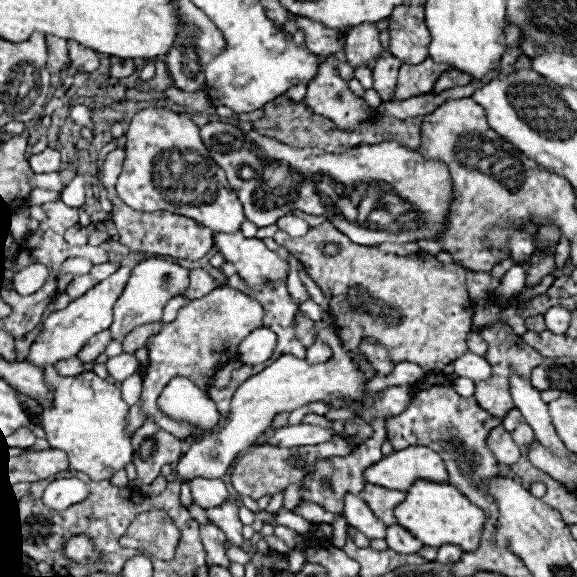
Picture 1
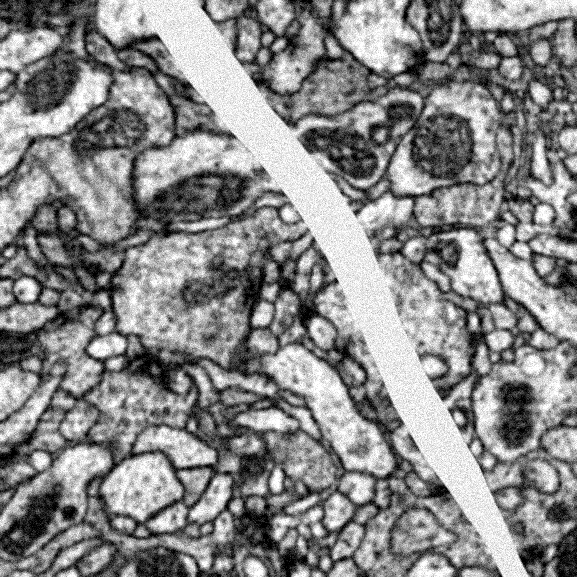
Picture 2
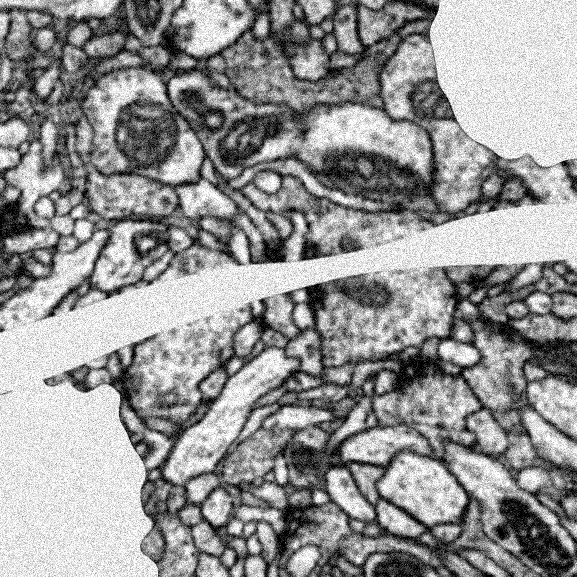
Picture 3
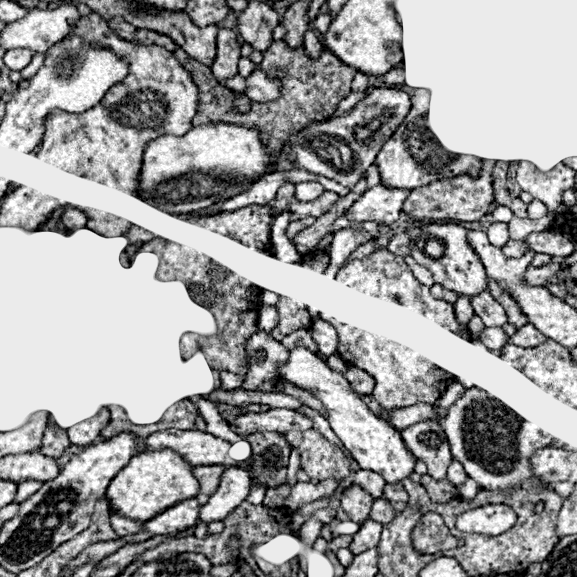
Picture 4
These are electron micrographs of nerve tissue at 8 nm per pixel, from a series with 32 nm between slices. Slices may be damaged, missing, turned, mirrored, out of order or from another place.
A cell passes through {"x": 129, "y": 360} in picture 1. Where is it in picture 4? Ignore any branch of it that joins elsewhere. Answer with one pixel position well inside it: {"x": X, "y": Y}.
{"x": 495, "y": 338}

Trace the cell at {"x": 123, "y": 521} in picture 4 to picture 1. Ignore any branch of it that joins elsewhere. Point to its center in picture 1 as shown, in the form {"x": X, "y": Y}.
{"x": 446, "y": 555}

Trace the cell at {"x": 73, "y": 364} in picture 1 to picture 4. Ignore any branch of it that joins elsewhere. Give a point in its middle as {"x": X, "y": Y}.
{"x": 526, "y": 337}

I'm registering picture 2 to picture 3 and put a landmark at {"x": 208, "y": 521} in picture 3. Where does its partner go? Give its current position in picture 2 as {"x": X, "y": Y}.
{"x": 346, "y": 522}

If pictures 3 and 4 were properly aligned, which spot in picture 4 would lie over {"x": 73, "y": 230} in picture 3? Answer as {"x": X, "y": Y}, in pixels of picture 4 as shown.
{"x": 507, "y": 233}

